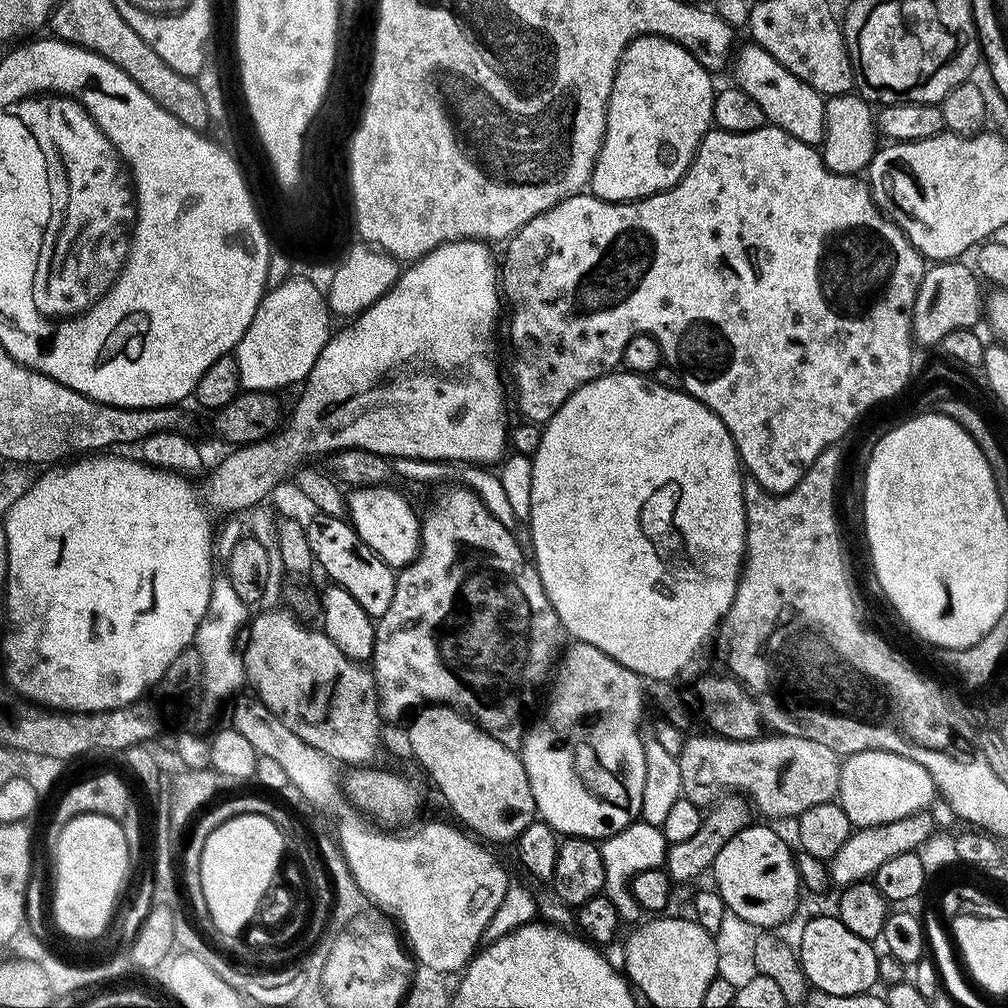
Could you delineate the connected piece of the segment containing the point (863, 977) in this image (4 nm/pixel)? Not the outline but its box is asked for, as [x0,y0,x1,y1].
[798,914,878,996]

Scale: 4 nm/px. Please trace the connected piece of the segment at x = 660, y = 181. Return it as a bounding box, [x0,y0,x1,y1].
[590,36,713,202]

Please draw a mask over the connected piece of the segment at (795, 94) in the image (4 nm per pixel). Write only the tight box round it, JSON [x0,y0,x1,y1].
[734,43,825,146]

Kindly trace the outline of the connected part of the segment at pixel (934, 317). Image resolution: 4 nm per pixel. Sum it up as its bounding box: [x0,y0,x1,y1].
[912,259,986,345]

